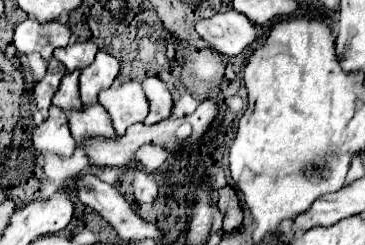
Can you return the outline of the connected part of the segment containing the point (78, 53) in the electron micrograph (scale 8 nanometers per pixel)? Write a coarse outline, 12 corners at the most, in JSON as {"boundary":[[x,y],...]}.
{"boundary":[[91,40],[53,52],[69,72],[93,62],[97,48]]}

